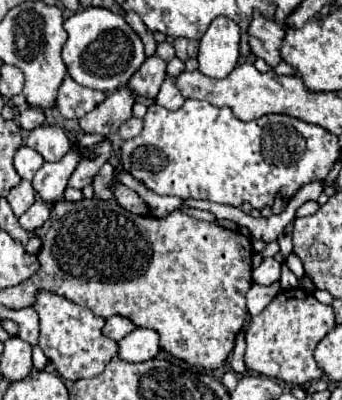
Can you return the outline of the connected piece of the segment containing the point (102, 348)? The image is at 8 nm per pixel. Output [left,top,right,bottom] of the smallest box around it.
[35,293,117,381]

